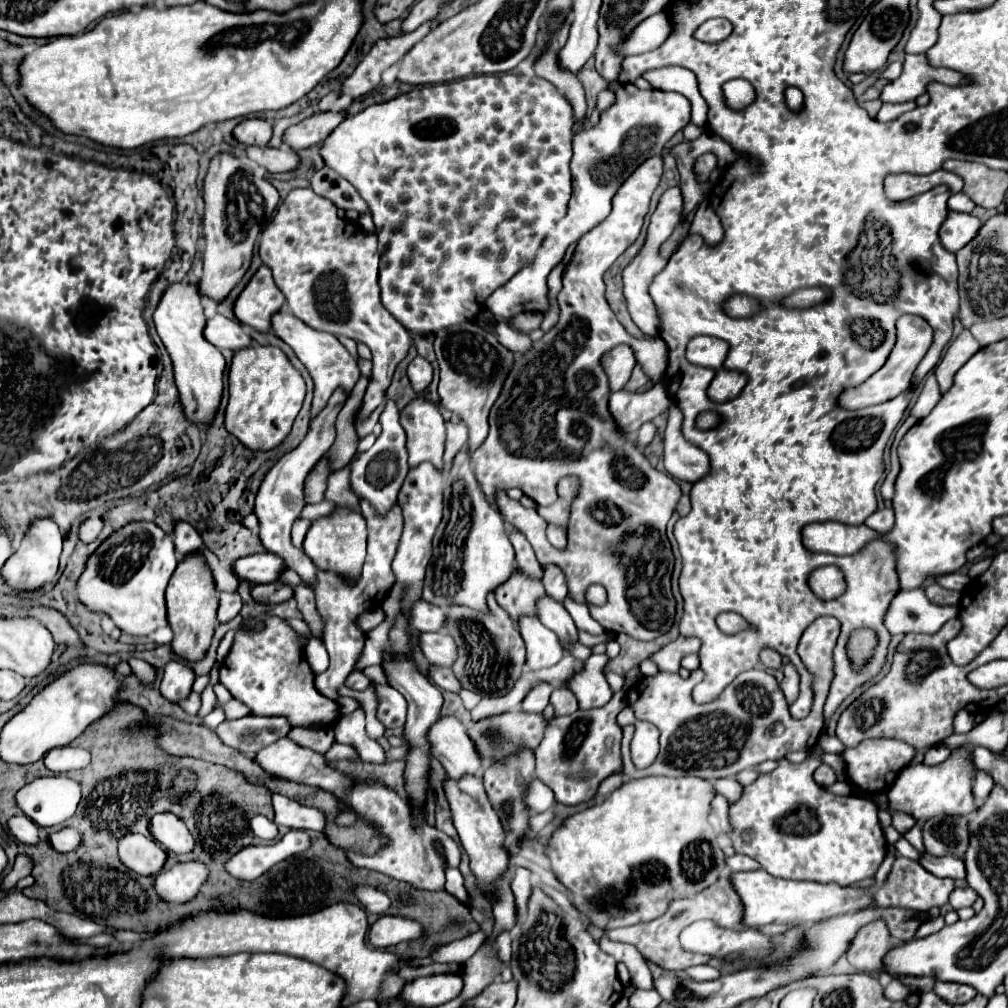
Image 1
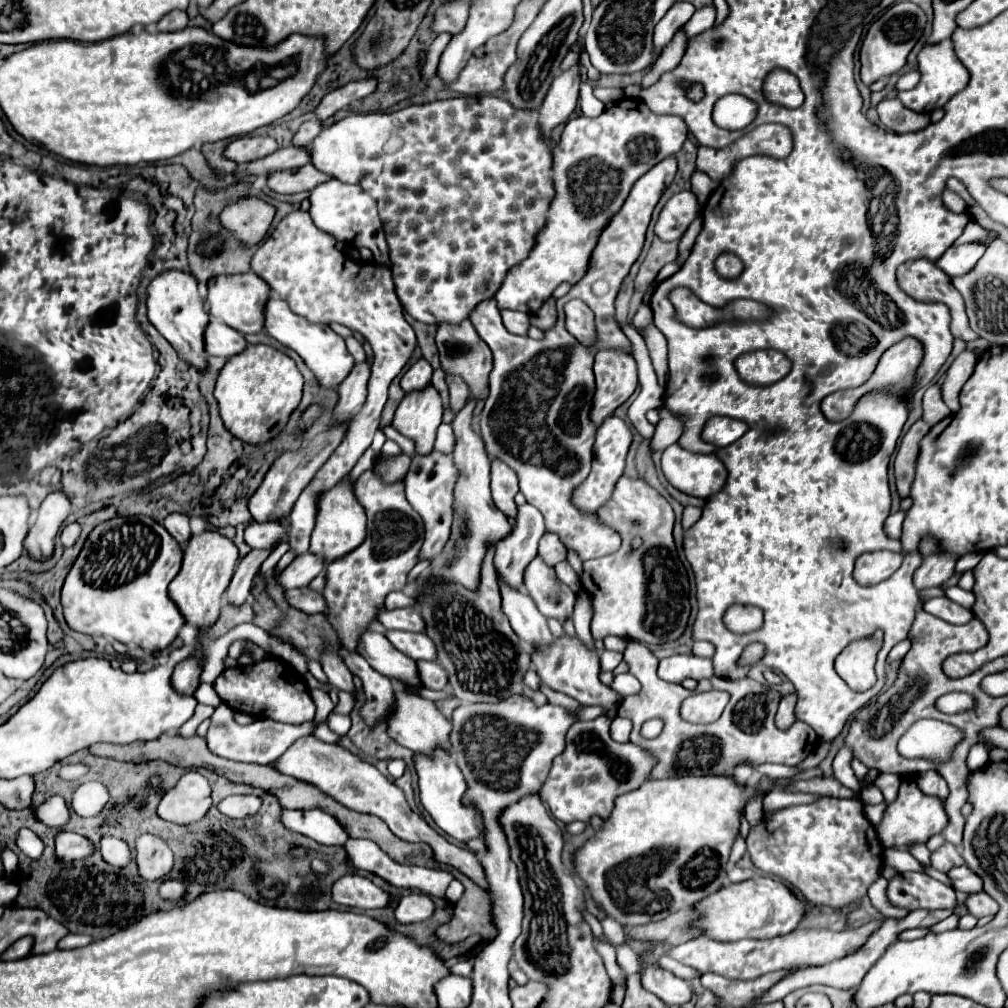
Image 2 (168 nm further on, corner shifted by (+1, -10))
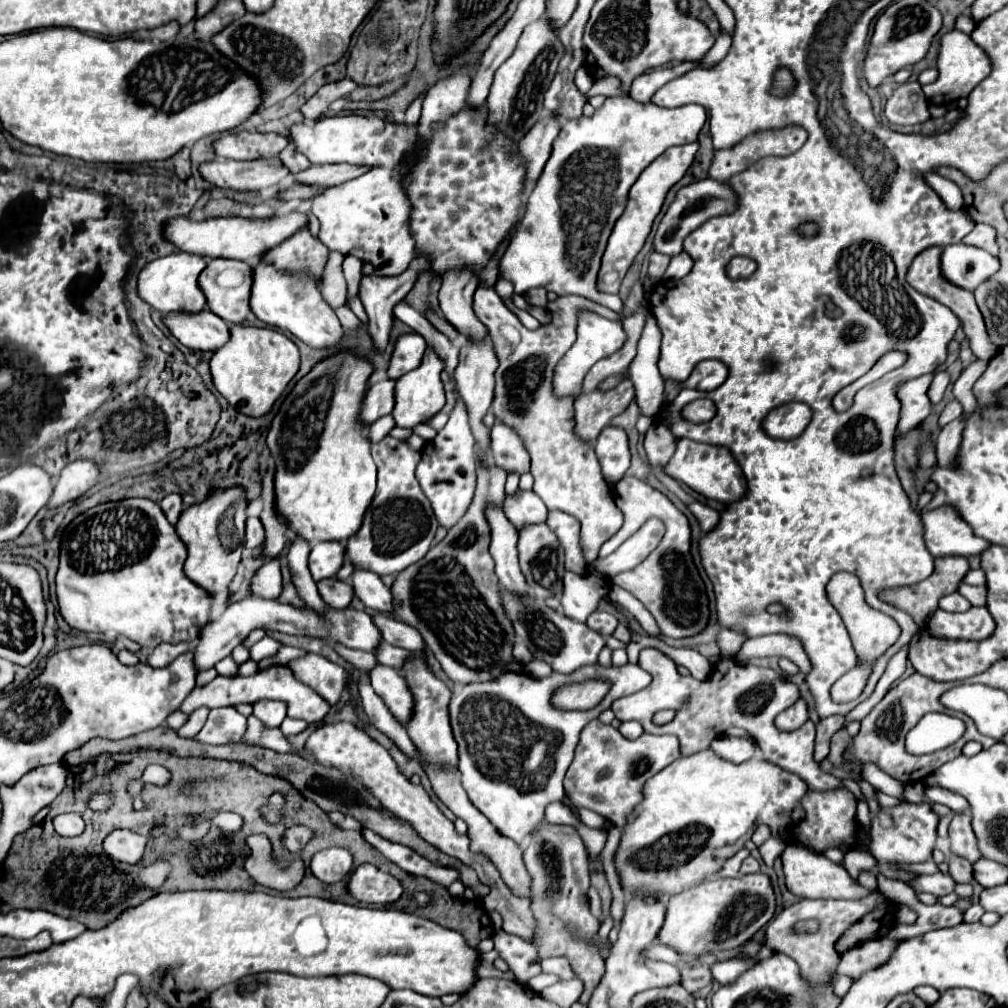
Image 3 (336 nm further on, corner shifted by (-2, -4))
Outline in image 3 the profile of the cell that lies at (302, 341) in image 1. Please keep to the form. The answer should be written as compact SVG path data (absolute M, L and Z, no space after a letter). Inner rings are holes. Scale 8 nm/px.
M256 264L254 266L254 284L252 284L252 298L250 298L252 312L278 330L286 330L306 342L310 348L324 348L324 350L342 350L344 328L334 314L334 310L324 302L318 286L314 280L302 276L290 276L286 272L278 272L274 266Z

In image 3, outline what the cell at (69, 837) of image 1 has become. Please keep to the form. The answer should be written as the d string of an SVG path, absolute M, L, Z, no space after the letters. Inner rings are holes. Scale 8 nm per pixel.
M60 814L54 818L54 828L60 836L80 836L84 832L84 820L76 814Z

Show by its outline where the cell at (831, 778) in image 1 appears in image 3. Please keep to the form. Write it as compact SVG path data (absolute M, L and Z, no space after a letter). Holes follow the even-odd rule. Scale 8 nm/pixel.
M706 750L674 760L644 784L642 802L634 808L626 824L620 828L622 836L618 850L614 854L614 864L624 894L648 902L662 900L666 904L670 896L680 894L682 890L694 884L700 884L712 874L716 876L724 866L724 862L728 860L728 854L734 856L752 836L758 824L768 824L772 836L786 838L792 828L790 814L806 792L808 784L800 776L758 758L750 758L742 764L732 764L716 756L712 750Z

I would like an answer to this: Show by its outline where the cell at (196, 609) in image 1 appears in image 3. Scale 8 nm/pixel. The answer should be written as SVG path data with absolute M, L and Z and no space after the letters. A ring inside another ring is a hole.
M230 488L226 492L212 492L204 502L184 510L176 524L176 532L188 548L184 572L196 586L206 588L206 592L212 596L216 596L218 592L228 592L236 576L238 564L242 560L244 518L236 516L242 514L240 502L246 502L240 488Z

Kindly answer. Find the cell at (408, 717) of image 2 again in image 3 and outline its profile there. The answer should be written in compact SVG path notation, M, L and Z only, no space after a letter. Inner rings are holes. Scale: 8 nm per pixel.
M378 664L370 672L370 684L376 690L376 694L384 700L386 708L392 712L392 716L406 726L414 716L414 694L402 674L394 668L386 668Z

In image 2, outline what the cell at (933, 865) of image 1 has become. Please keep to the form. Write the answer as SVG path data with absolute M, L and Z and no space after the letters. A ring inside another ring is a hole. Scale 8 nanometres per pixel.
M957 866L949 872L949 878L953 880L953 886L955 890L959 892L965 892L965 894L975 894L975 892L981 892L983 890L983 880L973 872L969 870L967 866Z

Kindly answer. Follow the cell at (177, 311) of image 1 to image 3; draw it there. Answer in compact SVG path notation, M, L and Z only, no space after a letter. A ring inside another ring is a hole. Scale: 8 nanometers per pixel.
M182 250L172 252L170 256L164 256L146 264L146 268L138 276L138 294L162 316L168 316L172 312L188 312L188 314L202 312L206 306L206 296L198 284L198 276L204 268L206 268L206 262L202 256L186 254Z

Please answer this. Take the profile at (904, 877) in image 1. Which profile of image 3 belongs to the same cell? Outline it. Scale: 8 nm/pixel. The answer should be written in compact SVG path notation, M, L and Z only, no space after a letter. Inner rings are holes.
M936 872L936 874L920 874L916 876L914 880L908 882L908 886L914 890L914 892L928 892L928 894L934 894L934 896L946 896L950 892L954 892L954 880L950 874L942 874L942 872Z

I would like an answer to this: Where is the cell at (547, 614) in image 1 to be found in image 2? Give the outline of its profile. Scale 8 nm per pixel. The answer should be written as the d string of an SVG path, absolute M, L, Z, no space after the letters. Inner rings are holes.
M539 554L527 564L523 586L547 618L553 616L563 622L573 614L575 594L555 578L555 568L547 566Z

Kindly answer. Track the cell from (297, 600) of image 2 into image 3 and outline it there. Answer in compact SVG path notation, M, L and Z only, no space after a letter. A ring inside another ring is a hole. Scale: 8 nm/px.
M326 578L318 582L318 594L330 610L344 610L352 600L352 588L336 578Z

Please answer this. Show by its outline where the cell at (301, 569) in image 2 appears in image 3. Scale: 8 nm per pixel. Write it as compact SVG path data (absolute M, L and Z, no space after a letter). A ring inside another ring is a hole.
M318 542L310 552L310 572L312 578L318 582L322 578L332 578L344 562L344 544L334 542Z

